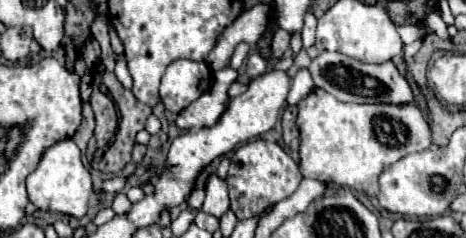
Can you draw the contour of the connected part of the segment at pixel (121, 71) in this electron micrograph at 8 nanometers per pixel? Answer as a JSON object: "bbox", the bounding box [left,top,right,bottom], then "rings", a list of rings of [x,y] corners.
{"bbox":[116,56,132,88],"rings":[[[118,56],[118,60],[116,60],[116,76],[118,76],[118,80],[120,80],[126,88],[132,86],[132,78],[130,78],[130,74],[128,74],[128,68],[126,68],[126,62],[124,62],[124,56]]]}

